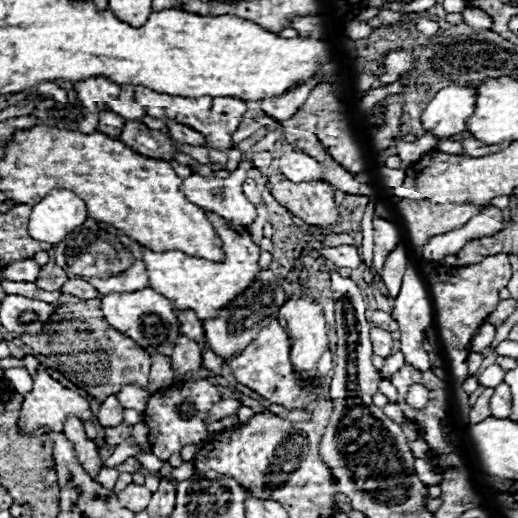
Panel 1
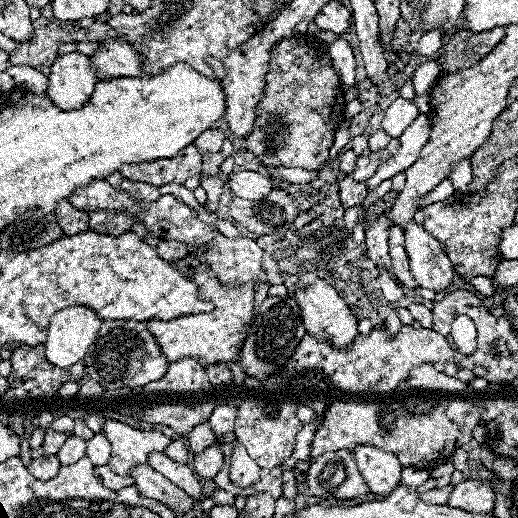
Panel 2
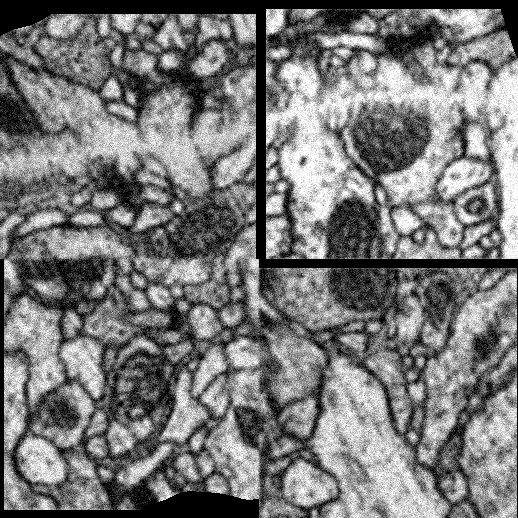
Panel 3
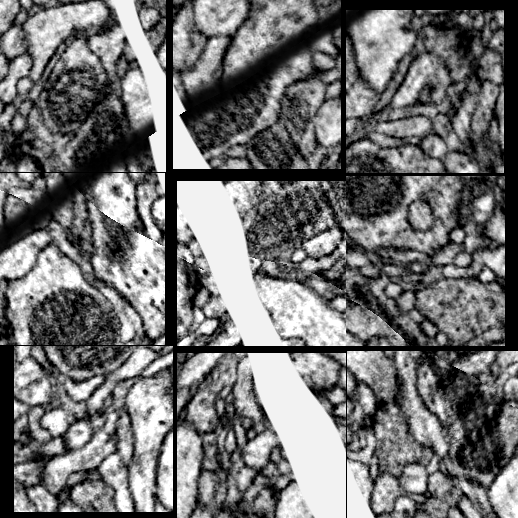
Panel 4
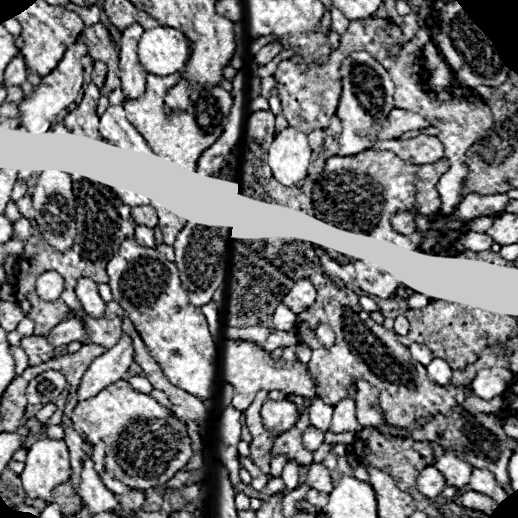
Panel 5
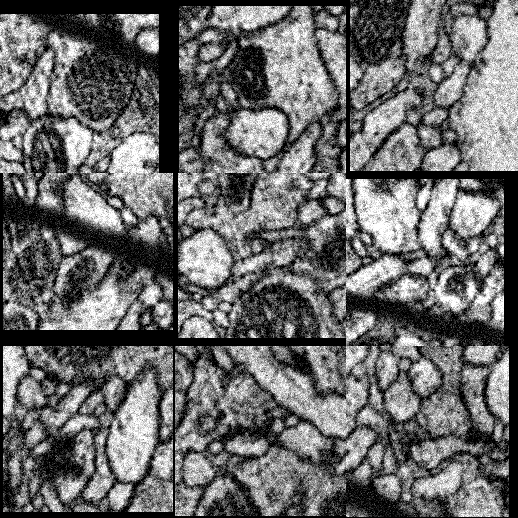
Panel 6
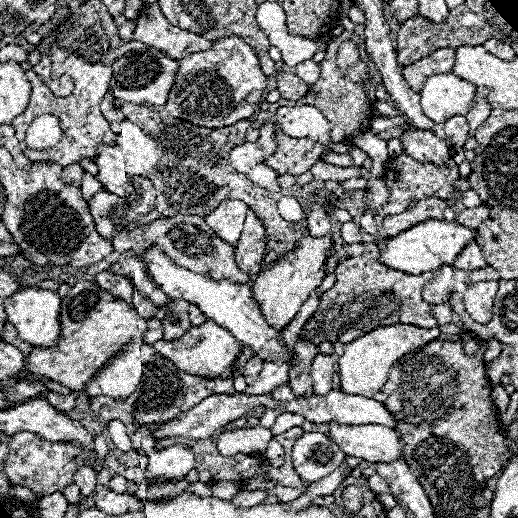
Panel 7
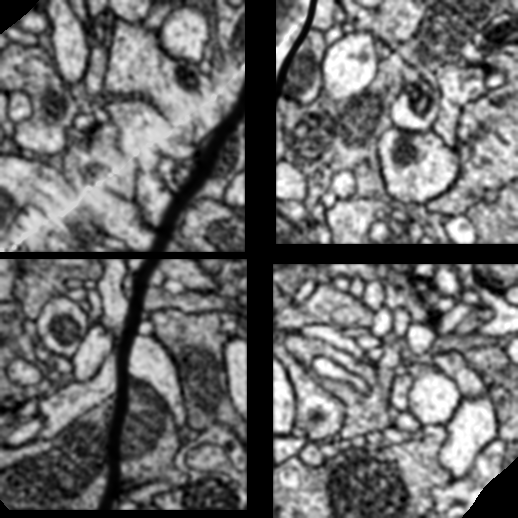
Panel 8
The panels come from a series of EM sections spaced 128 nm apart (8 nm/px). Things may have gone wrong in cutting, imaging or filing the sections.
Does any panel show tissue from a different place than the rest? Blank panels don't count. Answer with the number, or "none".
none

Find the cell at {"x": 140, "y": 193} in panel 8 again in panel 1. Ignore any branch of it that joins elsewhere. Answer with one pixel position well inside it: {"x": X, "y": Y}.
{"x": 264, "y": 365}

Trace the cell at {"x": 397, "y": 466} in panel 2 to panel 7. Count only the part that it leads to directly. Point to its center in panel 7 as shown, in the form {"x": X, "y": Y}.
{"x": 229, "y": 304}

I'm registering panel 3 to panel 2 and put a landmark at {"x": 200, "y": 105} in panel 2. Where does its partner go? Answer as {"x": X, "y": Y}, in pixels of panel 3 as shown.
{"x": 338, "y": 358}

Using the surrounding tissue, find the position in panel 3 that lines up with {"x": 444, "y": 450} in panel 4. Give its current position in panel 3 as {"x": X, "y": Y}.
{"x": 22, "y": 61}

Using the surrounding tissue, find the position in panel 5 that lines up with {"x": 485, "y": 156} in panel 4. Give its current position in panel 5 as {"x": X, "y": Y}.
{"x": 450, "y": 135}

